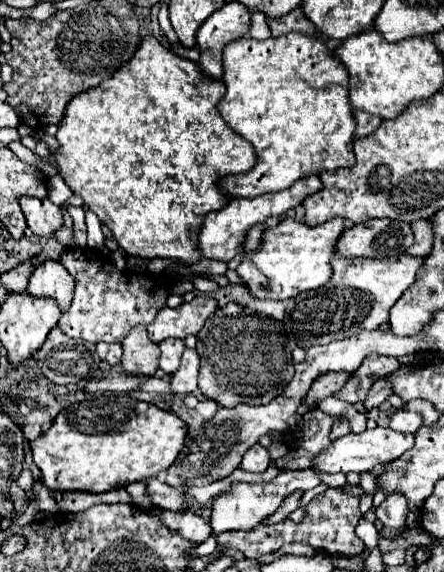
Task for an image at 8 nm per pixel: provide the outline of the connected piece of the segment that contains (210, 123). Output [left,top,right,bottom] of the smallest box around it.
[53,35,255,263]

